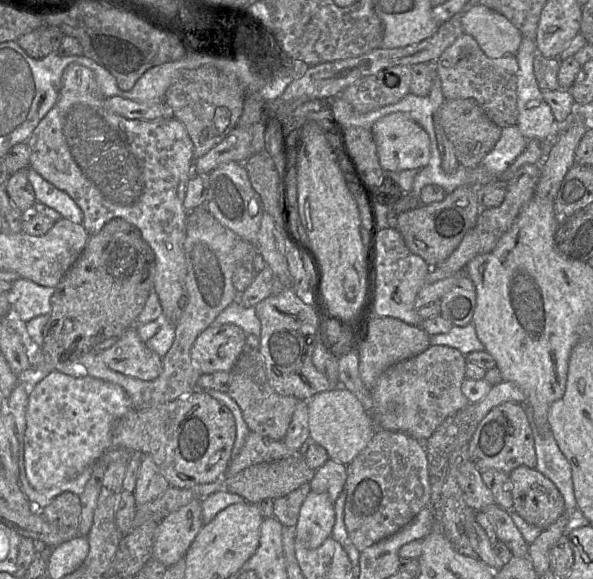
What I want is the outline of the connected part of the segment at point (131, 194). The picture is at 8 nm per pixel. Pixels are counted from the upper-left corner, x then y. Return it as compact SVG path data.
M79 64L68 65L62 75L61 88L56 104L39 122L34 129L27 143L30 149L30 168L40 174L46 181L56 188L67 193L79 206L83 213L82 225L89 236L97 234L101 228L114 218L121 218L134 225L141 233L143 239L148 243L155 254L155 274L153 279L153 289L157 293L163 311L163 320L172 322L174 325L178 321L185 301L185 277L187 273L186 259L184 253L184 241L186 236L187 211L183 201L186 186L193 175L194 147L183 124L174 117L167 120L129 120L117 115L105 108L104 99L100 96L98 85L93 72L85 66Z

